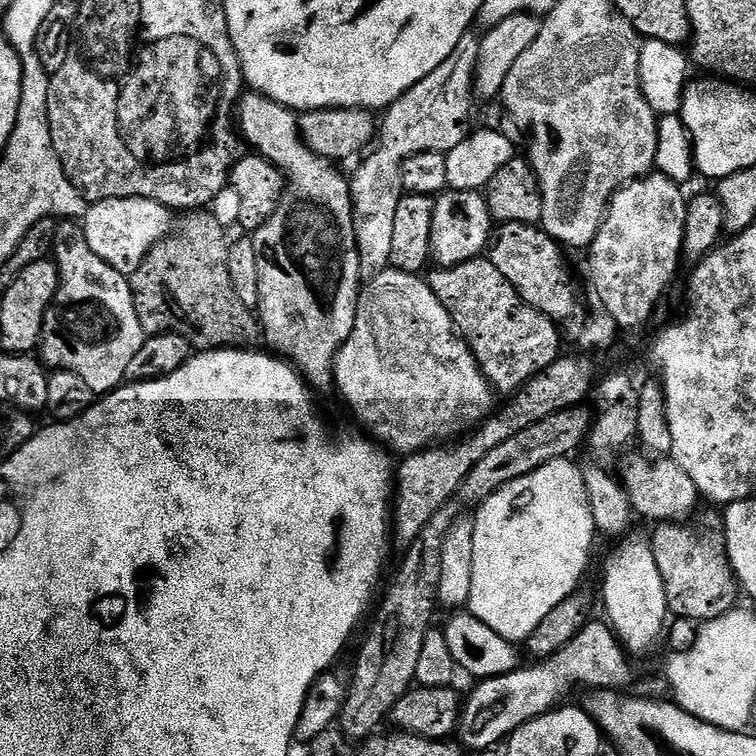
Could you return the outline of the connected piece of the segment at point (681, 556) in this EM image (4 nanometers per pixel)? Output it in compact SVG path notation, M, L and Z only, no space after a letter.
M660 524L657 532L651 533L654 562L658 562L658 570L666 586L669 613L684 620L707 622L737 607L738 581L721 533L691 532L684 527L688 526Z

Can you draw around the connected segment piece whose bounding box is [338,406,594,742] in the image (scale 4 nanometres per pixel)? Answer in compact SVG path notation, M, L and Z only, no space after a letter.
M577 406L568 408L566 411L558 411L544 418L534 426L527 427L526 430L519 431L514 437L508 438L506 442L500 443L494 449L487 452L474 470L465 478L458 493L459 501L452 501L447 504L434 518L430 520L426 529L422 532L419 539L409 545L407 556L402 562L400 573L397 574L394 584L386 594L386 600L379 608L366 636L366 640L360 650L358 662L354 670L354 676L350 678L348 698L344 702L344 708L340 711L338 728L341 728L343 735L352 742L363 742L377 731L380 723L387 721L394 706L405 696L416 678L419 655L422 654L422 644L425 642L425 634L433 625L434 612L438 609L437 584L441 580L442 572L442 550L444 549L444 537L453 527L456 520L461 515L459 504L480 504L485 503L489 497L494 495L498 489L505 484L516 481L526 474L533 473L543 465L555 463L565 459L587 441L587 434L591 431L594 422L591 411L586 411L585 407Z

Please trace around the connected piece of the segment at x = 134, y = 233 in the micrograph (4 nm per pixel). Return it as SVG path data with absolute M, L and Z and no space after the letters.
M114 198L113 200L97 200L85 211L82 227L86 234L86 242L90 242L90 250L102 258L114 270L131 274L142 266L142 262L150 254L150 250L160 240L165 240L174 228L173 209L146 198Z

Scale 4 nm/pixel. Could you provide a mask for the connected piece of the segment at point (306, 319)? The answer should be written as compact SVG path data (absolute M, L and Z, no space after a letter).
M248 94L248 97L241 99L238 104L238 128L244 136L253 144L255 151L270 161L276 168L279 168L284 175L287 187L284 189L284 197L280 200L280 205L274 210L272 217L263 224L261 228L255 229L252 241L254 250L258 250L258 294L260 295L260 307L258 309L258 319L262 329L262 340L275 355L285 359L313 389L332 388L334 384L334 369L336 366L336 355L340 347L348 341L350 334L354 330L356 315L358 314L358 302L360 301L360 290L362 287L362 273L360 271L360 255L356 249L356 227L352 217L352 186L349 177L343 176L339 172L337 165L331 160L322 158L318 154L311 152L304 140L300 136L300 125L295 111L278 102L274 102L268 96L259 94Z

